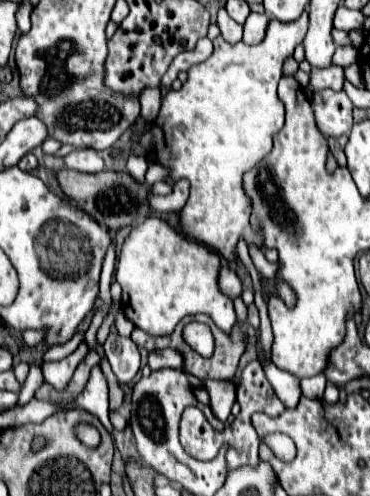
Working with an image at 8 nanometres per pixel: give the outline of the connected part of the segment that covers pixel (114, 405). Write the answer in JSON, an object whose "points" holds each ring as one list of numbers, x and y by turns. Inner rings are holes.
{"points":[[103,357,103,373,105,373,107,381,109,381,109,411,119,411,121,405,123,405,125,393,123,393,119,381,115,379,115,375,113,375,113,371,111,371,111,367,109,367,105,357]]}

